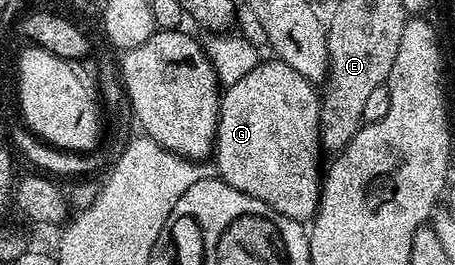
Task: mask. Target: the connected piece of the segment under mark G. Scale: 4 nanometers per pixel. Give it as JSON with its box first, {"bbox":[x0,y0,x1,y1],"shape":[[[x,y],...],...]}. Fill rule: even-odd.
{"bbox":[214,60,322,224],"shape":[[[279,60],[271,61],[257,61],[256,66],[250,68],[250,72],[246,72],[246,76],[242,76],[242,80],[238,80],[238,84],[230,84],[221,93],[220,115],[218,116],[218,124],[216,125],[216,144],[214,147],[214,159],[216,158],[215,173],[226,184],[230,184],[230,188],[238,188],[238,192],[246,192],[250,196],[262,200],[262,204],[274,208],[282,216],[292,218],[295,222],[304,224],[315,218],[316,209],[320,203],[320,187],[322,185],[322,162],[320,166],[320,154],[322,155],[320,144],[321,95],[318,93],[317,87],[313,83],[307,82],[302,76],[298,76],[298,72],[294,72],[294,68],[290,68],[290,64]]]}

